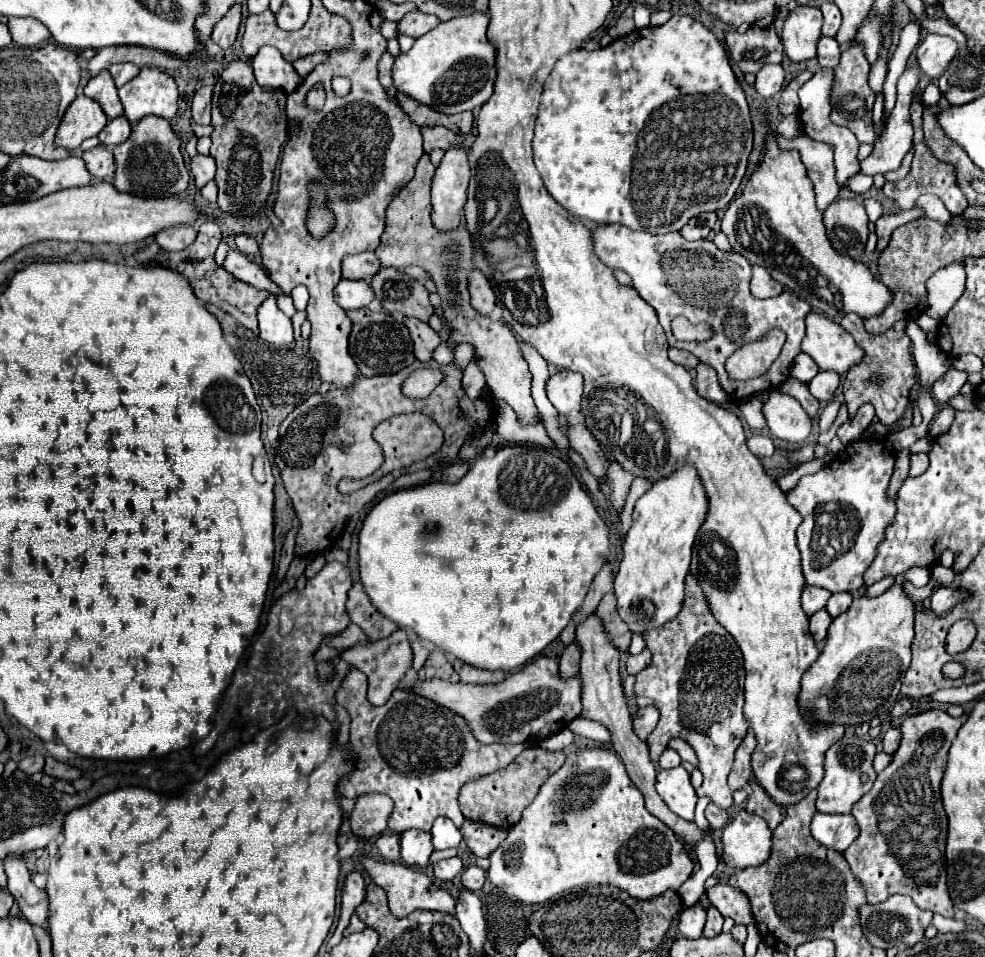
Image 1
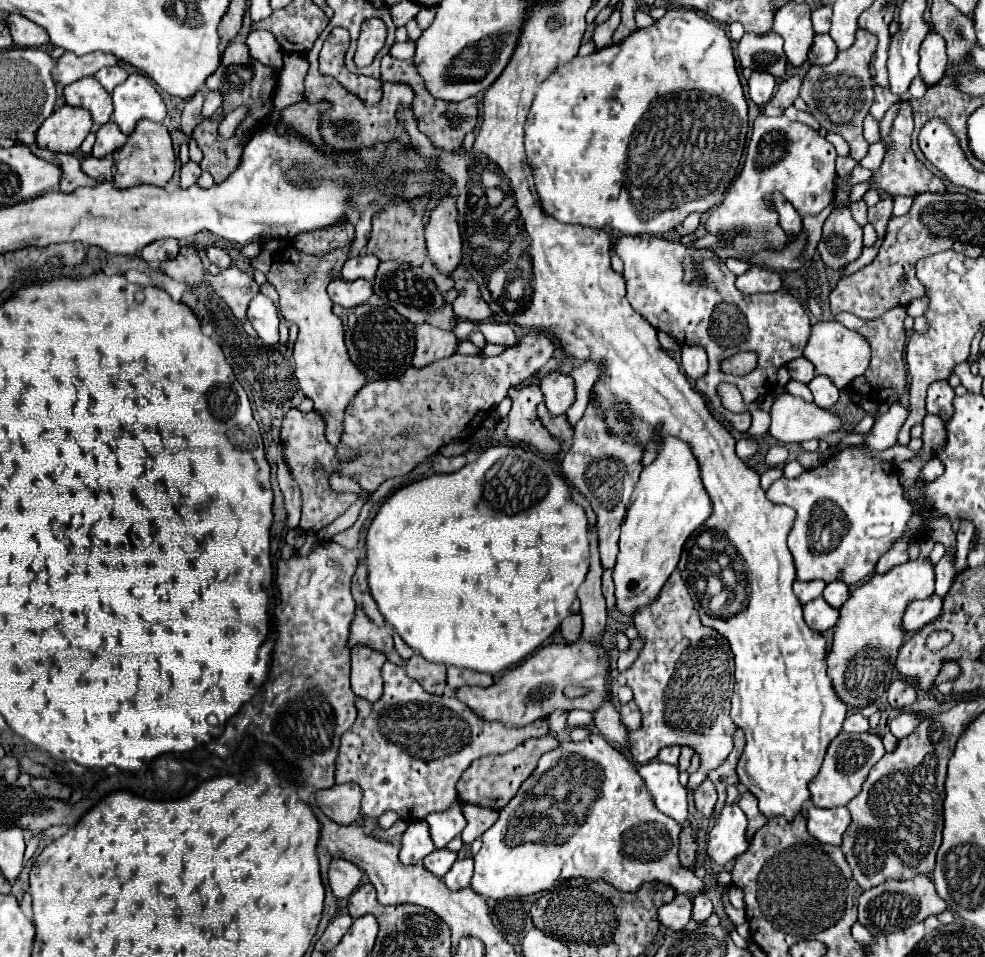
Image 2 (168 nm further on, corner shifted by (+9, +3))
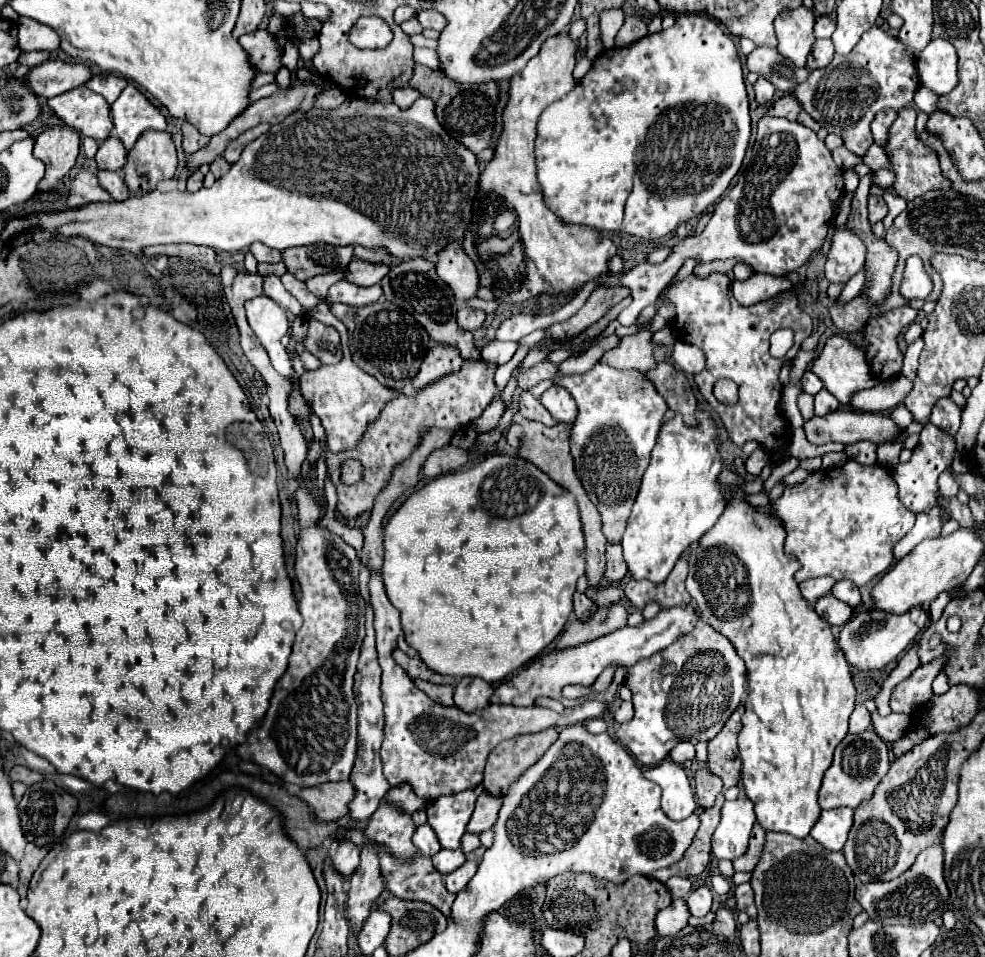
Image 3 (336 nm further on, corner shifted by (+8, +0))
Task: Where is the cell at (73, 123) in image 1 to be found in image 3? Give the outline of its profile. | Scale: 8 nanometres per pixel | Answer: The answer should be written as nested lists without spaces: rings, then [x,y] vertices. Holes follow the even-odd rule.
[[[52,125],[34,139],[34,157],[46,165],[42,191],[54,187],[76,165],[80,137],[78,129],[70,125]]]

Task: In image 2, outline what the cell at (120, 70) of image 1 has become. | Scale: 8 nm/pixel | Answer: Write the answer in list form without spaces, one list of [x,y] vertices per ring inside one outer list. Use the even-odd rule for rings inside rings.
[[[111,66],[111,68],[101,68],[97,74],[95,74],[95,80],[107,90],[107,92],[113,92],[115,86],[123,84],[127,80],[127,70],[121,68],[121,66]]]

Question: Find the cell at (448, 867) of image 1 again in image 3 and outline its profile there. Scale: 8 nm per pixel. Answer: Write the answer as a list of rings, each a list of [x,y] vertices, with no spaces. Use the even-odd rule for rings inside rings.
[[[440,849],[440,851],[432,857],[432,865],[434,865],[442,875],[452,873],[452,871],[458,869],[464,861],[466,861],[466,857],[464,857],[464,853],[462,853],[460,849],[454,849],[454,851]]]

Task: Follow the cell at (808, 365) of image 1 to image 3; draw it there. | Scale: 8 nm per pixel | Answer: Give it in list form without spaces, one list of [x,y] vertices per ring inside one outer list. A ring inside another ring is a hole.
[[[806,371],[802,377],[802,389],[810,395],[816,395],[822,389],[822,381],[812,371]]]

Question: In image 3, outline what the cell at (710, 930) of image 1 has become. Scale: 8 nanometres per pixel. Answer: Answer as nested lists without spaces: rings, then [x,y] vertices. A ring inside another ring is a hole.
[[[698,887],[696,891],[690,893],[686,903],[688,903],[690,915],[704,917],[706,913],[710,913],[710,907],[712,907],[712,891],[708,887]]]

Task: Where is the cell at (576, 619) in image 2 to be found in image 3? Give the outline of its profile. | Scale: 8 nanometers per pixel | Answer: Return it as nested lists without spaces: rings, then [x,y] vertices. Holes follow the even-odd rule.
[[[584,593],[574,595],[574,615],[576,615],[576,619],[586,621],[594,615],[594,611],[596,611],[596,605],[594,605],[592,599],[588,599]]]

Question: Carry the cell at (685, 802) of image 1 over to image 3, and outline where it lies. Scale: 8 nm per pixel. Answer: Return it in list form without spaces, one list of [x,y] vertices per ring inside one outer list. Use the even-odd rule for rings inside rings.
[[[664,759],[656,767],[644,771],[644,777],[662,787],[662,811],[672,821],[682,821],[694,813],[694,791],[682,765]]]

